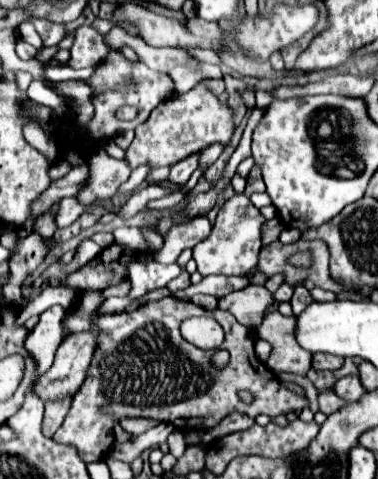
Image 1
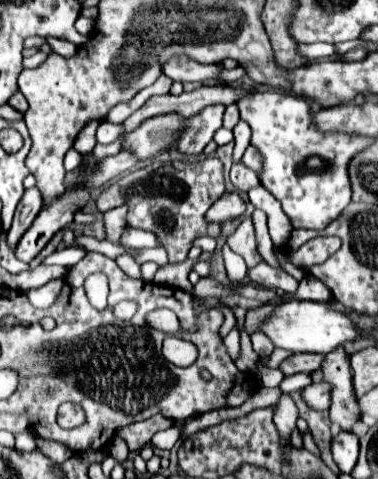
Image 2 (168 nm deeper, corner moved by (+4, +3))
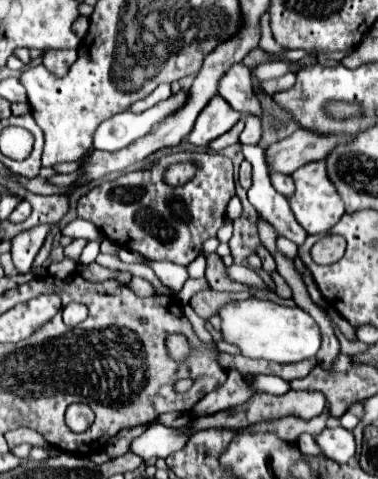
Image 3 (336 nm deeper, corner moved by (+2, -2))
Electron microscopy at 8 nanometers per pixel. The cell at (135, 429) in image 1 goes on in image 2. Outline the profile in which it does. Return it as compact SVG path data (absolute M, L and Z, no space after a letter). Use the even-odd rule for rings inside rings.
M149 417L147 421L139 421L139 423L131 423L123 429L117 431L119 437L123 437L123 441L127 443L129 451L141 451L149 441L151 437L157 433L157 431L163 431L163 429L169 429L173 425L171 419L165 419L165 417Z

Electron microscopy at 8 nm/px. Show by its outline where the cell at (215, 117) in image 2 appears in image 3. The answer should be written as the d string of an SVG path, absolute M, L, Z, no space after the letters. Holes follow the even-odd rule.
M217 96L199 114L191 134L187 136L187 142L193 144L193 146L201 146L203 148L211 140L215 140L217 136L221 136L227 130L231 130L239 118L241 118L241 114L237 114L221 96Z

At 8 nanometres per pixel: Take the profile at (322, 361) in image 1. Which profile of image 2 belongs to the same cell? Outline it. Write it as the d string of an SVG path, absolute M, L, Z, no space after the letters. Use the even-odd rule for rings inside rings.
M297 353L297 355L291 355L287 357L279 369L283 375L295 375L295 373L313 373L321 367L321 361L323 361L323 355L317 355L317 353Z

